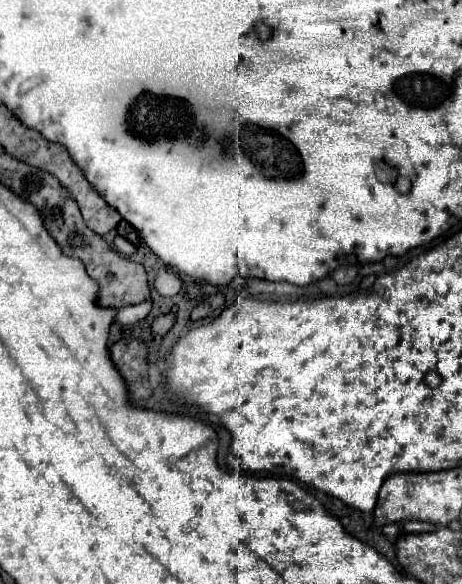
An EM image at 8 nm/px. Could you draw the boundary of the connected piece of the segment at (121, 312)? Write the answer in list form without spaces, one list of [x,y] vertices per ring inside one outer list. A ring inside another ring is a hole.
[[[151,301],[141,303],[141,305],[131,305],[131,307],[117,309],[115,323],[117,325],[133,325],[133,323],[139,323],[141,319],[145,319],[149,315],[149,311],[151,311]]]

